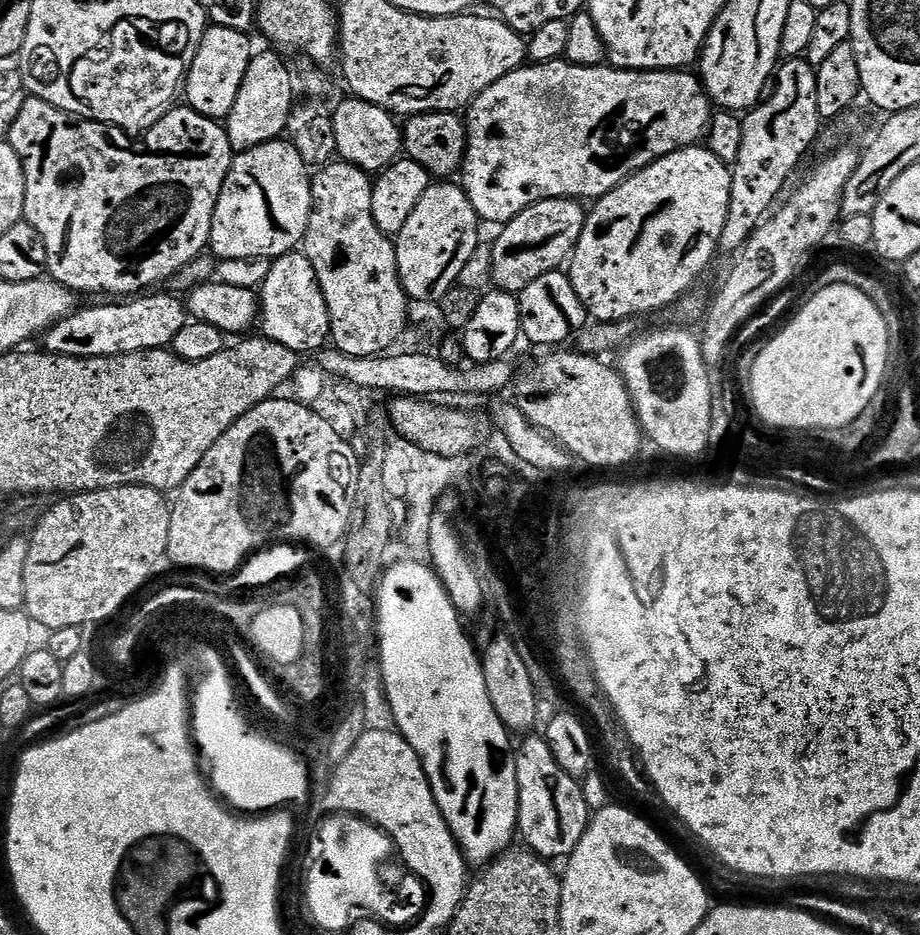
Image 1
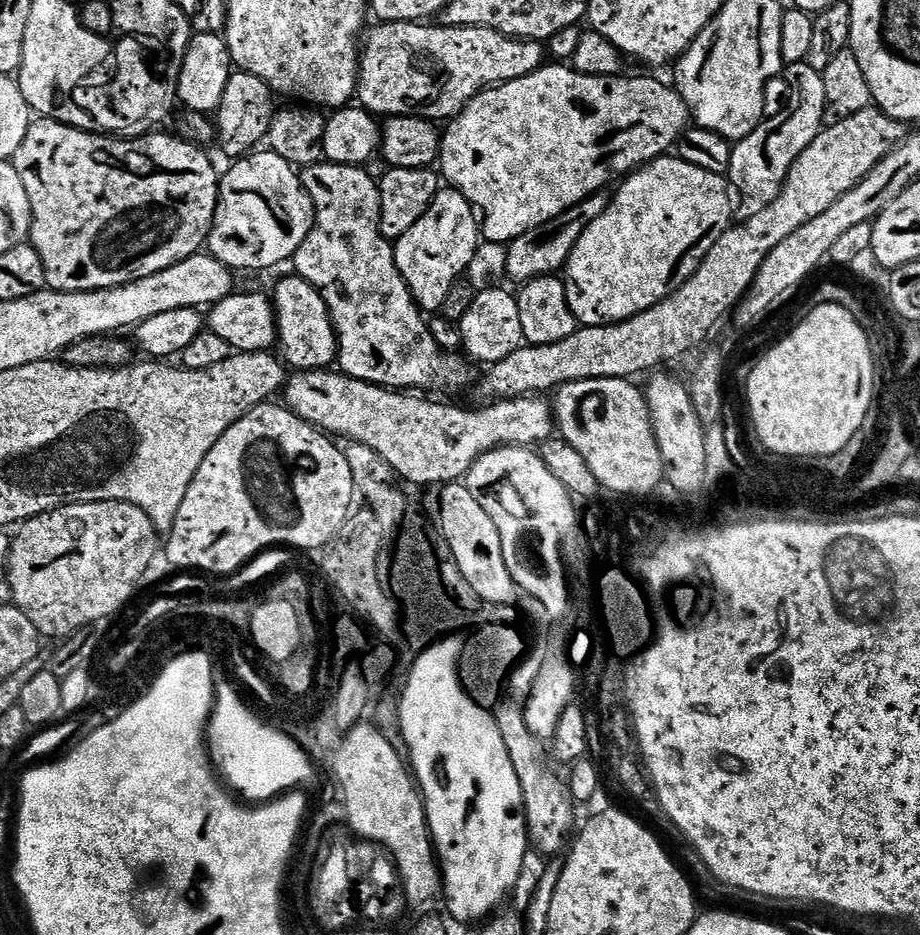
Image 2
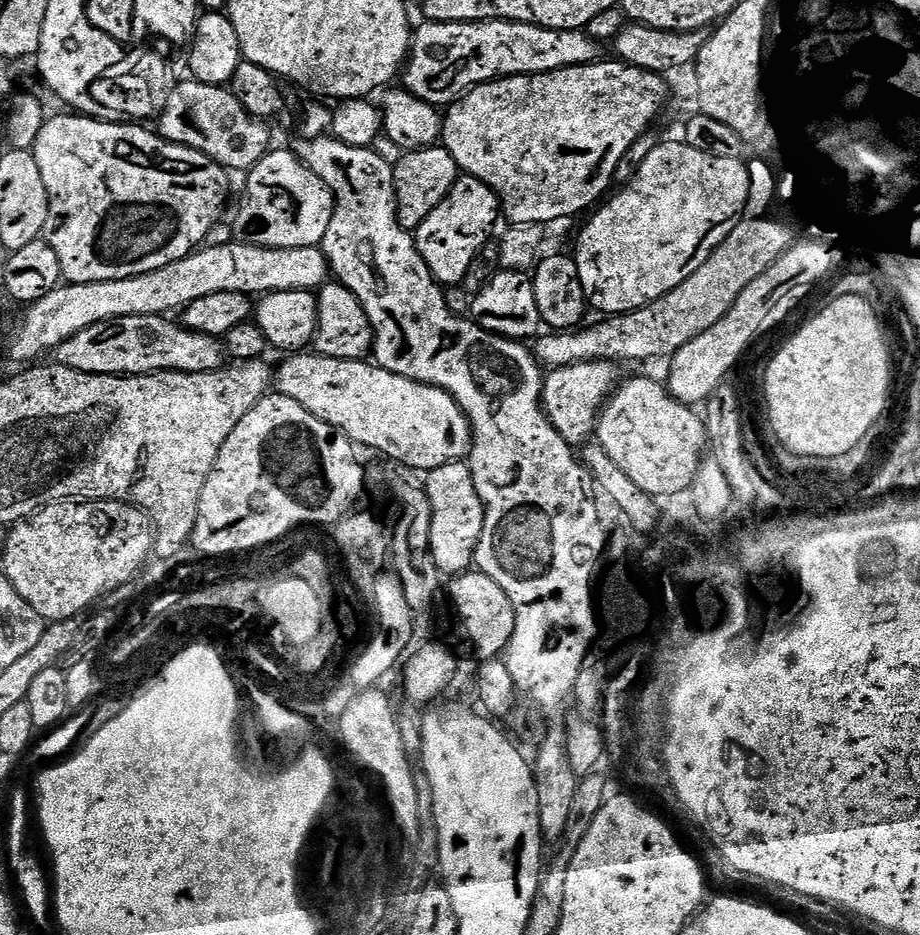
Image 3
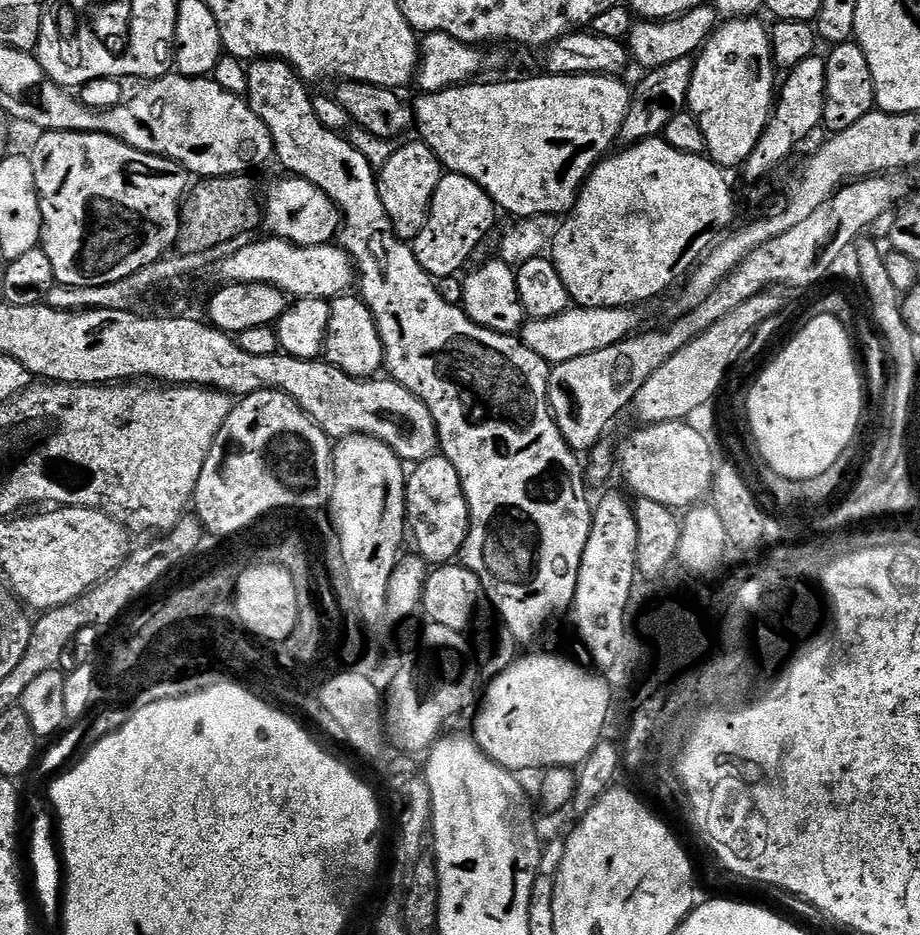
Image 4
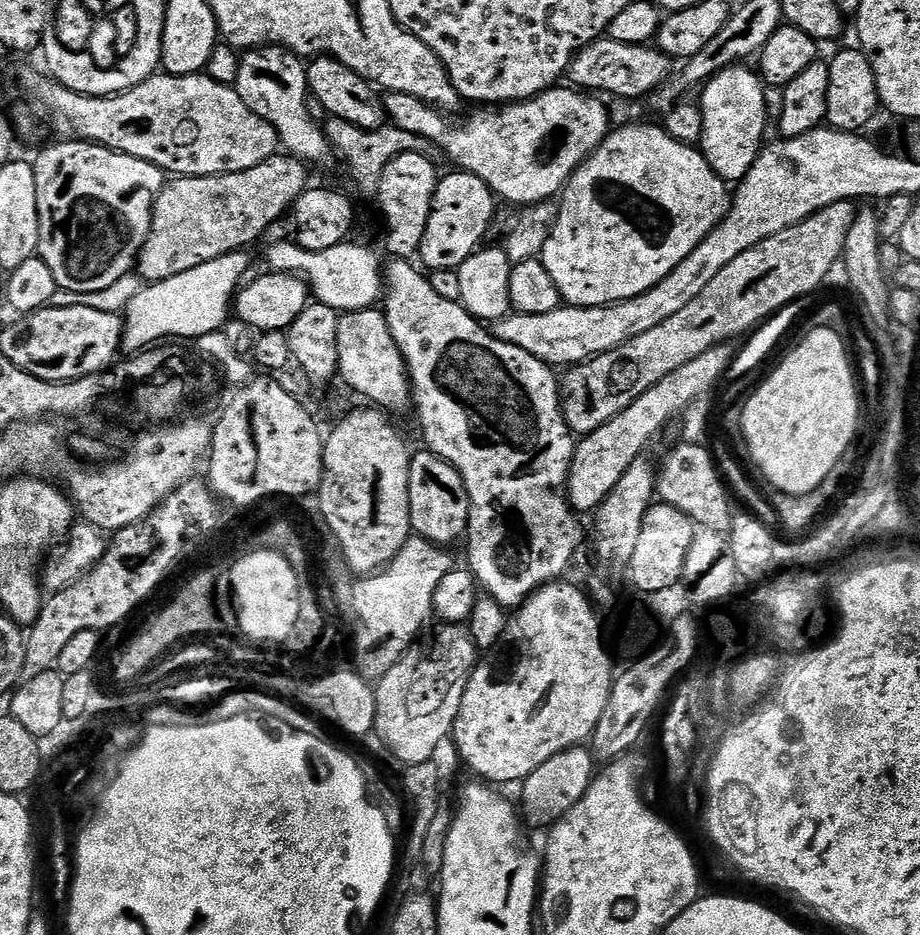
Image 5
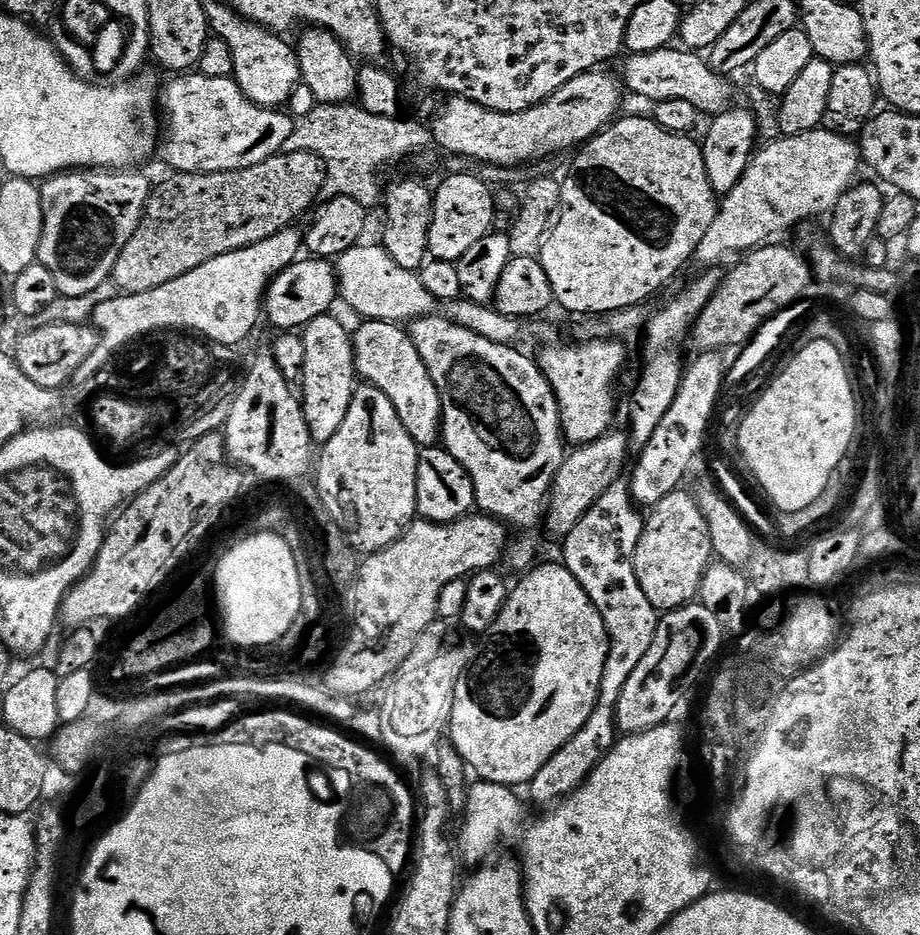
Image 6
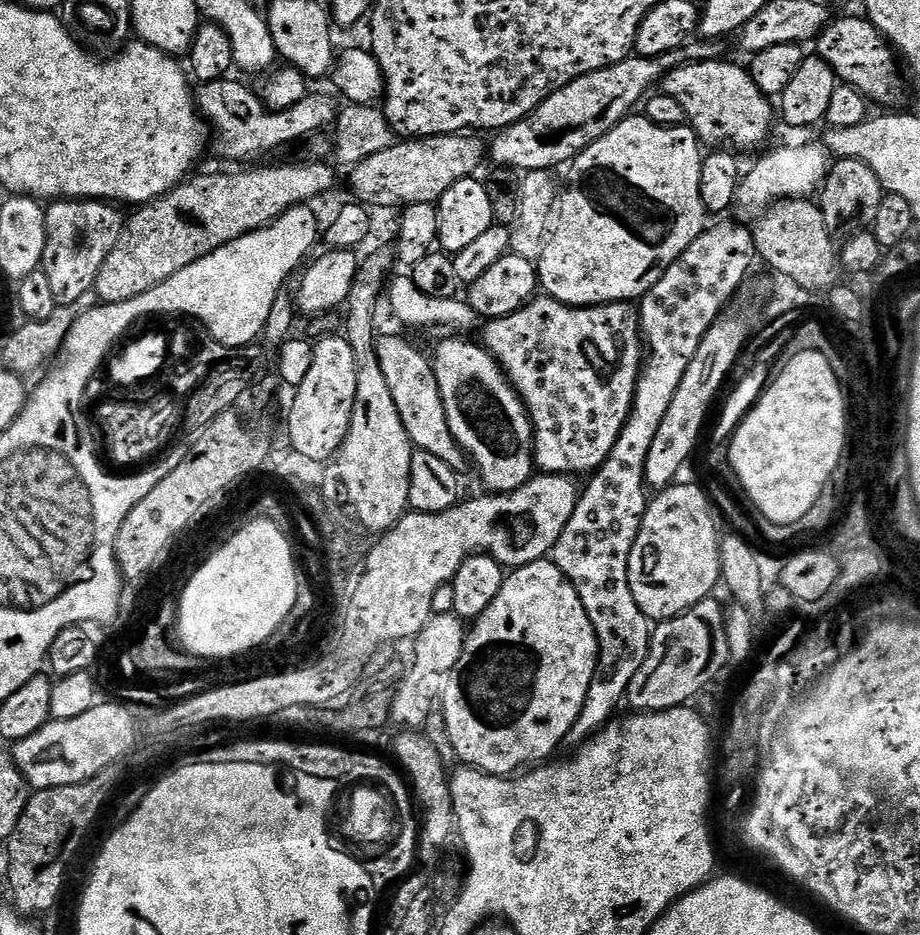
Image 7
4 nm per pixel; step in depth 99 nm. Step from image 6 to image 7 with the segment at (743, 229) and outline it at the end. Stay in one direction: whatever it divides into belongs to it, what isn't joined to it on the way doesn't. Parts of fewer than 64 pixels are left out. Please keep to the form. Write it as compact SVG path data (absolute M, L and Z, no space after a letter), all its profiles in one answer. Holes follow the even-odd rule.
M819 143L816 144L800 144L797 148L765 151L765 156L749 172L747 169L743 173L740 186L736 190L735 207L740 208L739 219L744 222L755 222L780 200L811 197L823 185L830 167L828 149Z

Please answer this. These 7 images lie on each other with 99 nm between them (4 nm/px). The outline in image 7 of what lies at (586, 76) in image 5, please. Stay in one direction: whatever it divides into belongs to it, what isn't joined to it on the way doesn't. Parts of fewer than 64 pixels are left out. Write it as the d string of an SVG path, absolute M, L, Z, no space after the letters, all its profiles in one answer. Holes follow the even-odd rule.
M728 58L683 64L670 70L662 81L662 92L682 106L685 121L701 145L716 150L732 149L737 153L752 152L755 148L763 149L772 132L773 101L754 86L747 67L739 68Z

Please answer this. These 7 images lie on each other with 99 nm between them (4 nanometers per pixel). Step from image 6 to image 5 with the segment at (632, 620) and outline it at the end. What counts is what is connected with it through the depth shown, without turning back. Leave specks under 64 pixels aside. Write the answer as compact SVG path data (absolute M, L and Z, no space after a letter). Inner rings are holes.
M584 746L568 748L544 762L522 782L520 816L527 829L550 828L583 798L594 779L596 763Z

